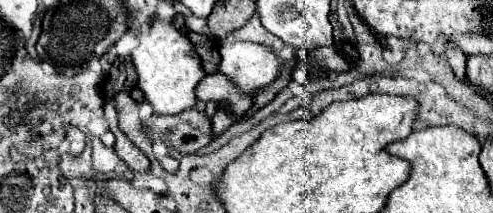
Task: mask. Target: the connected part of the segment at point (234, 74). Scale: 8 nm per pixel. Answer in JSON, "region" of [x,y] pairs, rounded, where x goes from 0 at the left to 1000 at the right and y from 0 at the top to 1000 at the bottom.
{"region":[[[465,183],[444,221],[444,249],[444,343],[452,343],[497,455],[513,465],[525,418],[562,371],[566,277],[542,221]]]}

